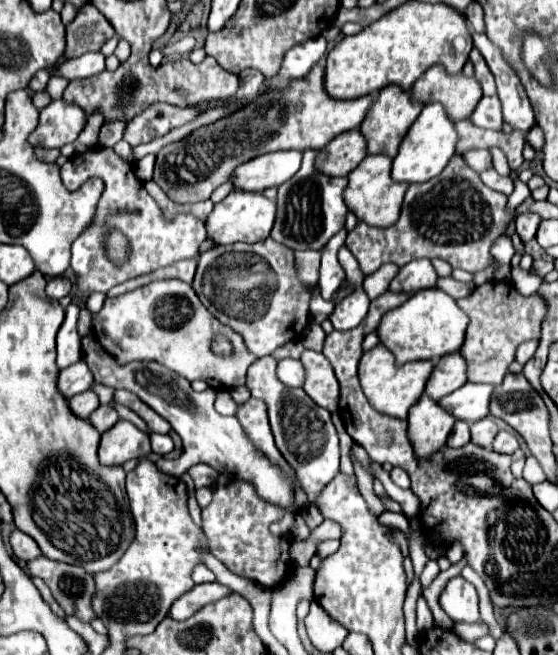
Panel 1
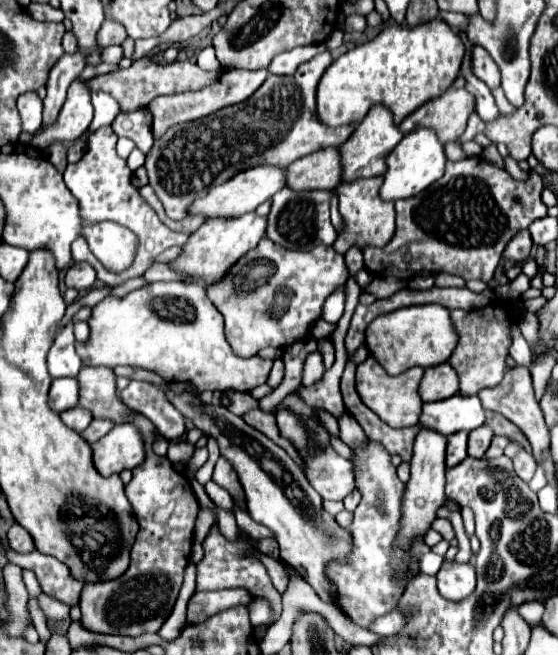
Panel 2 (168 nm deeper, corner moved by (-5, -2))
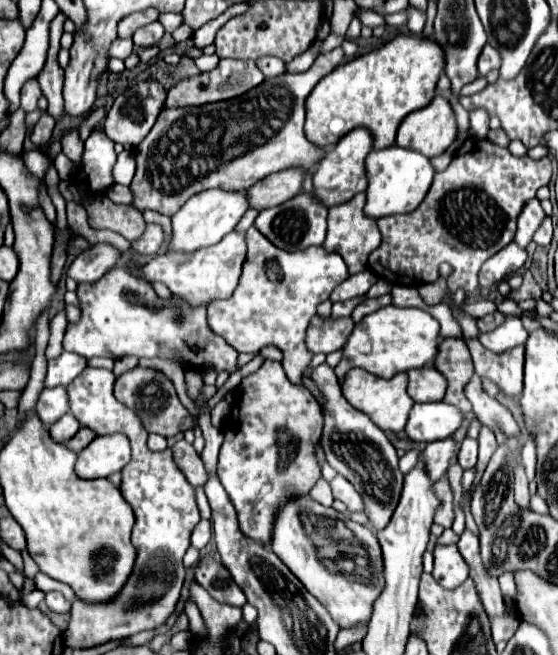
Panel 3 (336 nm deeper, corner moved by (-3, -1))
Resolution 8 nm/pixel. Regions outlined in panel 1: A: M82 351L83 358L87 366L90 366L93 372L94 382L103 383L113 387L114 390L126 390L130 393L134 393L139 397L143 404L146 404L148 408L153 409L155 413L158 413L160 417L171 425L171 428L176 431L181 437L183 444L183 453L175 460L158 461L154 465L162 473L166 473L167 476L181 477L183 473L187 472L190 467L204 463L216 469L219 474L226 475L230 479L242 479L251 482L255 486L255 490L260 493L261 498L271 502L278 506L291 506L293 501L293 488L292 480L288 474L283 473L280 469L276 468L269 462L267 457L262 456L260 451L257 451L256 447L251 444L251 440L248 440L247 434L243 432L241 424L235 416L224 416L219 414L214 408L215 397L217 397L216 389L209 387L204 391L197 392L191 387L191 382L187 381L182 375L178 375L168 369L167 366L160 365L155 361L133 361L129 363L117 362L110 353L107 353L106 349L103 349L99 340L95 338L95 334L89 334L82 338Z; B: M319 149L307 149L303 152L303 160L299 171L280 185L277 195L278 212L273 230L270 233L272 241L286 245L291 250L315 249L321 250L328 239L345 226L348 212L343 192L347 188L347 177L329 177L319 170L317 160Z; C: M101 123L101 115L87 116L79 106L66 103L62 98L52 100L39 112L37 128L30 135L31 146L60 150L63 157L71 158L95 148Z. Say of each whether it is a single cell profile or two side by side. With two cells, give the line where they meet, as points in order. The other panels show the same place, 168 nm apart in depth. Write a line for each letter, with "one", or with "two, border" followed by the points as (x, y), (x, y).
A: one
B: one
C: two, border (88, 116), (86, 123), (76, 137), (68, 145), (65, 144), (59, 149)

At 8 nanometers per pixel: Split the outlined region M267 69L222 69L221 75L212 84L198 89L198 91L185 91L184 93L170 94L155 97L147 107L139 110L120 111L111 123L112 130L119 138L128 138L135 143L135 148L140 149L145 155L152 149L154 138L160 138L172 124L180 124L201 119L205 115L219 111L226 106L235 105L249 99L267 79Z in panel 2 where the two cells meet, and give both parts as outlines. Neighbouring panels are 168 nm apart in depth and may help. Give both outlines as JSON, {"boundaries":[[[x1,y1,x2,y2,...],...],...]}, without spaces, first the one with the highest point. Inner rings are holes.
{"boundaries":[[[222,69,221,75,212,84,198,89,198,91,185,91,184,93,170,94,155,97,147,109,151,112,153,122,153,138,160,138,172,124,180,124,201,119,205,115,219,111,226,106,235,105,249,99,267,79,269,72,267,69]],[[147,107,139,110,120,111,111,123,112,130,119,138,128,138,135,143,135,148,140,149,145,155,153,147,153,118]]]}

